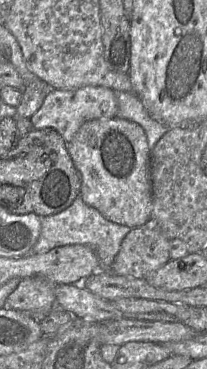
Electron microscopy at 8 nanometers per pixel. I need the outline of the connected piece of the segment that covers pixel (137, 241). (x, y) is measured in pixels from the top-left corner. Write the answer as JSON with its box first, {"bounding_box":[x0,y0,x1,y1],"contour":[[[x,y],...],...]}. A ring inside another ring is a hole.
{"bounding_box":[109,220,170,279],"contour":[[[155,220],[132,228],[123,239],[109,271],[120,276],[144,279],[169,260],[170,240]]]}

